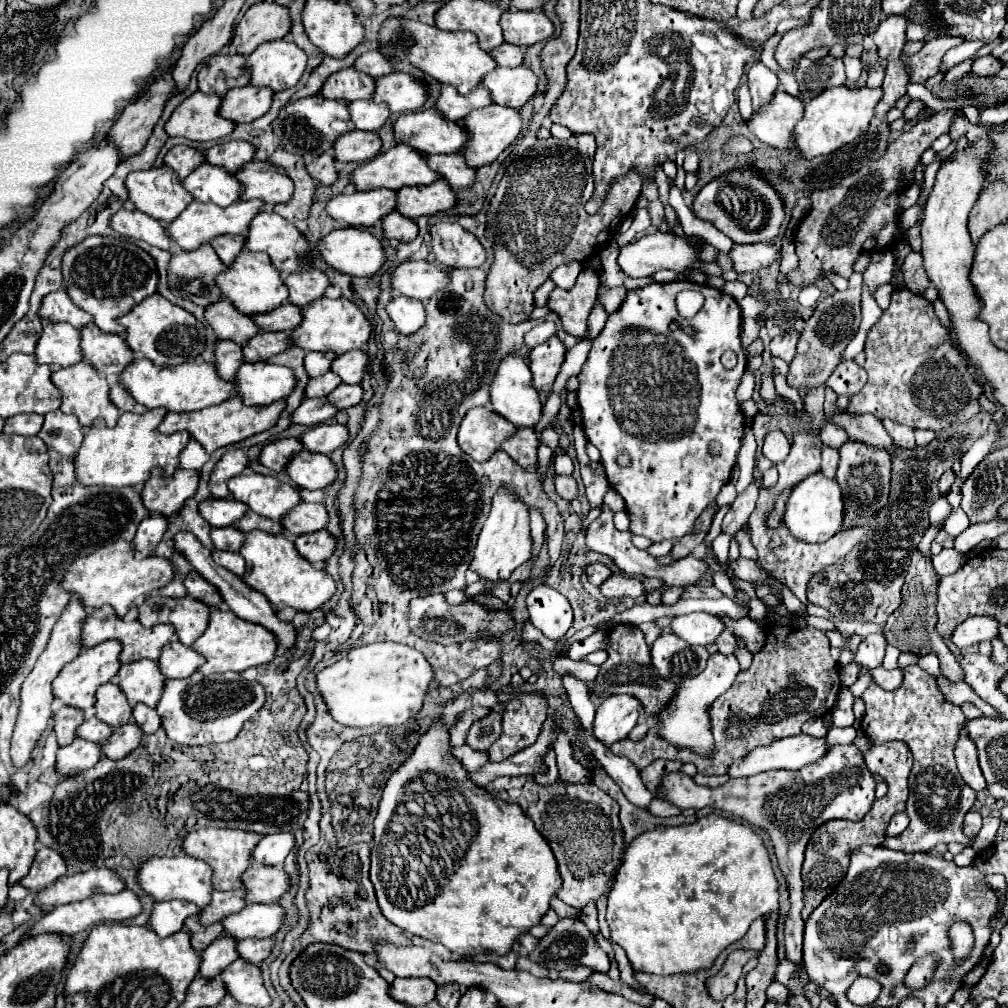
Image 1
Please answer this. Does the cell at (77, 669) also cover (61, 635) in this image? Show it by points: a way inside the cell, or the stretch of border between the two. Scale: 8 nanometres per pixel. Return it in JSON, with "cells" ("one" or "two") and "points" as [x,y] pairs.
{"cells":"two","points":[[55,698],[52,692],[52,684],[56,676],[58,676],[68,662],[75,660],[76,656],[79,656],[83,649]]}

